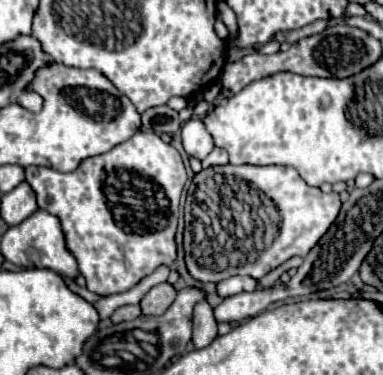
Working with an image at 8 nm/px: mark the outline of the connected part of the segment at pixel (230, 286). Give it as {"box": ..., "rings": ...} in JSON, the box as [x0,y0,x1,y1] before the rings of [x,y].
{"box":[216,275,258,299],"rings":[[[236,275],[236,277],[230,277],[230,279],[224,279],[224,281],[216,283],[216,293],[222,299],[226,299],[226,297],[232,297],[232,295],[242,293],[242,291],[256,291],[256,287],[258,287],[256,279]]]}

